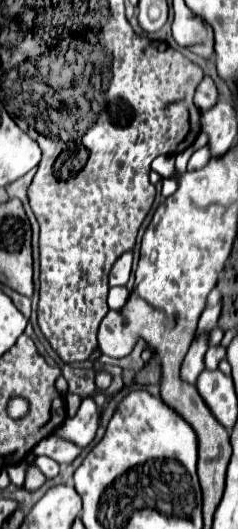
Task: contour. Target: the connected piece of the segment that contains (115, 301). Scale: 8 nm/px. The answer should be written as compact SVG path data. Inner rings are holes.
M114 287L114 289L110 289L110 295L108 295L108 307L118 311L120 307L124 307L126 299L128 299L128 289L126 287Z

